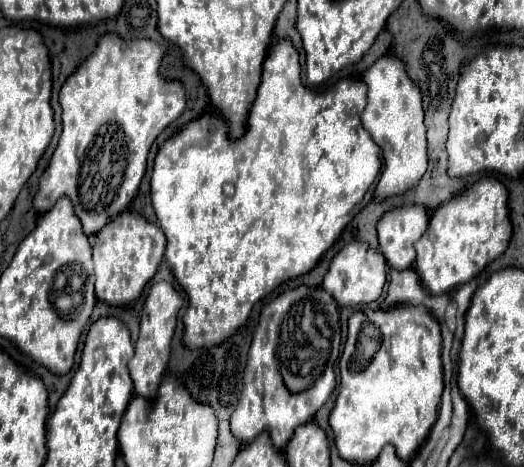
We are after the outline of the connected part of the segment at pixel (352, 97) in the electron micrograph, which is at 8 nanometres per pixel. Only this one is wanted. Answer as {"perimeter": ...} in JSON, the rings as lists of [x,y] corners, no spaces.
{"perimeter":[[[279,41],[273,49],[267,53],[267,61],[263,65],[263,79],[257,89],[257,99],[251,107],[249,119],[247,119],[247,131],[241,139],[229,141],[227,137],[227,123],[213,115],[201,115],[199,119],[191,121],[185,129],[181,129],[177,135],[173,135],[169,141],[165,141],[155,157],[153,165],[153,177],[151,177],[151,203],[155,209],[155,215],[159,219],[159,225],[163,233],[167,235],[167,247],[165,247],[165,261],[171,267],[175,279],[185,289],[189,297],[189,307],[183,315],[183,345],[189,349],[197,347],[213,347],[217,343],[223,343],[229,335],[233,335],[239,327],[245,325],[249,319],[249,313],[253,305],[271,293],[275,287],[279,287],[287,279],[295,279],[299,275],[305,275],[313,269],[313,265],[319,261],[319,257],[337,241],[345,225],[355,217],[349,215],[365,197],[365,205],[371,201],[371,195],[367,191],[375,183],[379,171],[381,171],[381,149],[377,143],[373,143],[371,135],[361,125],[361,111],[365,109],[367,101],[367,87],[361,79],[341,79],[326,92],[313,92],[303,87],[299,77],[299,53],[289,41]]]}

